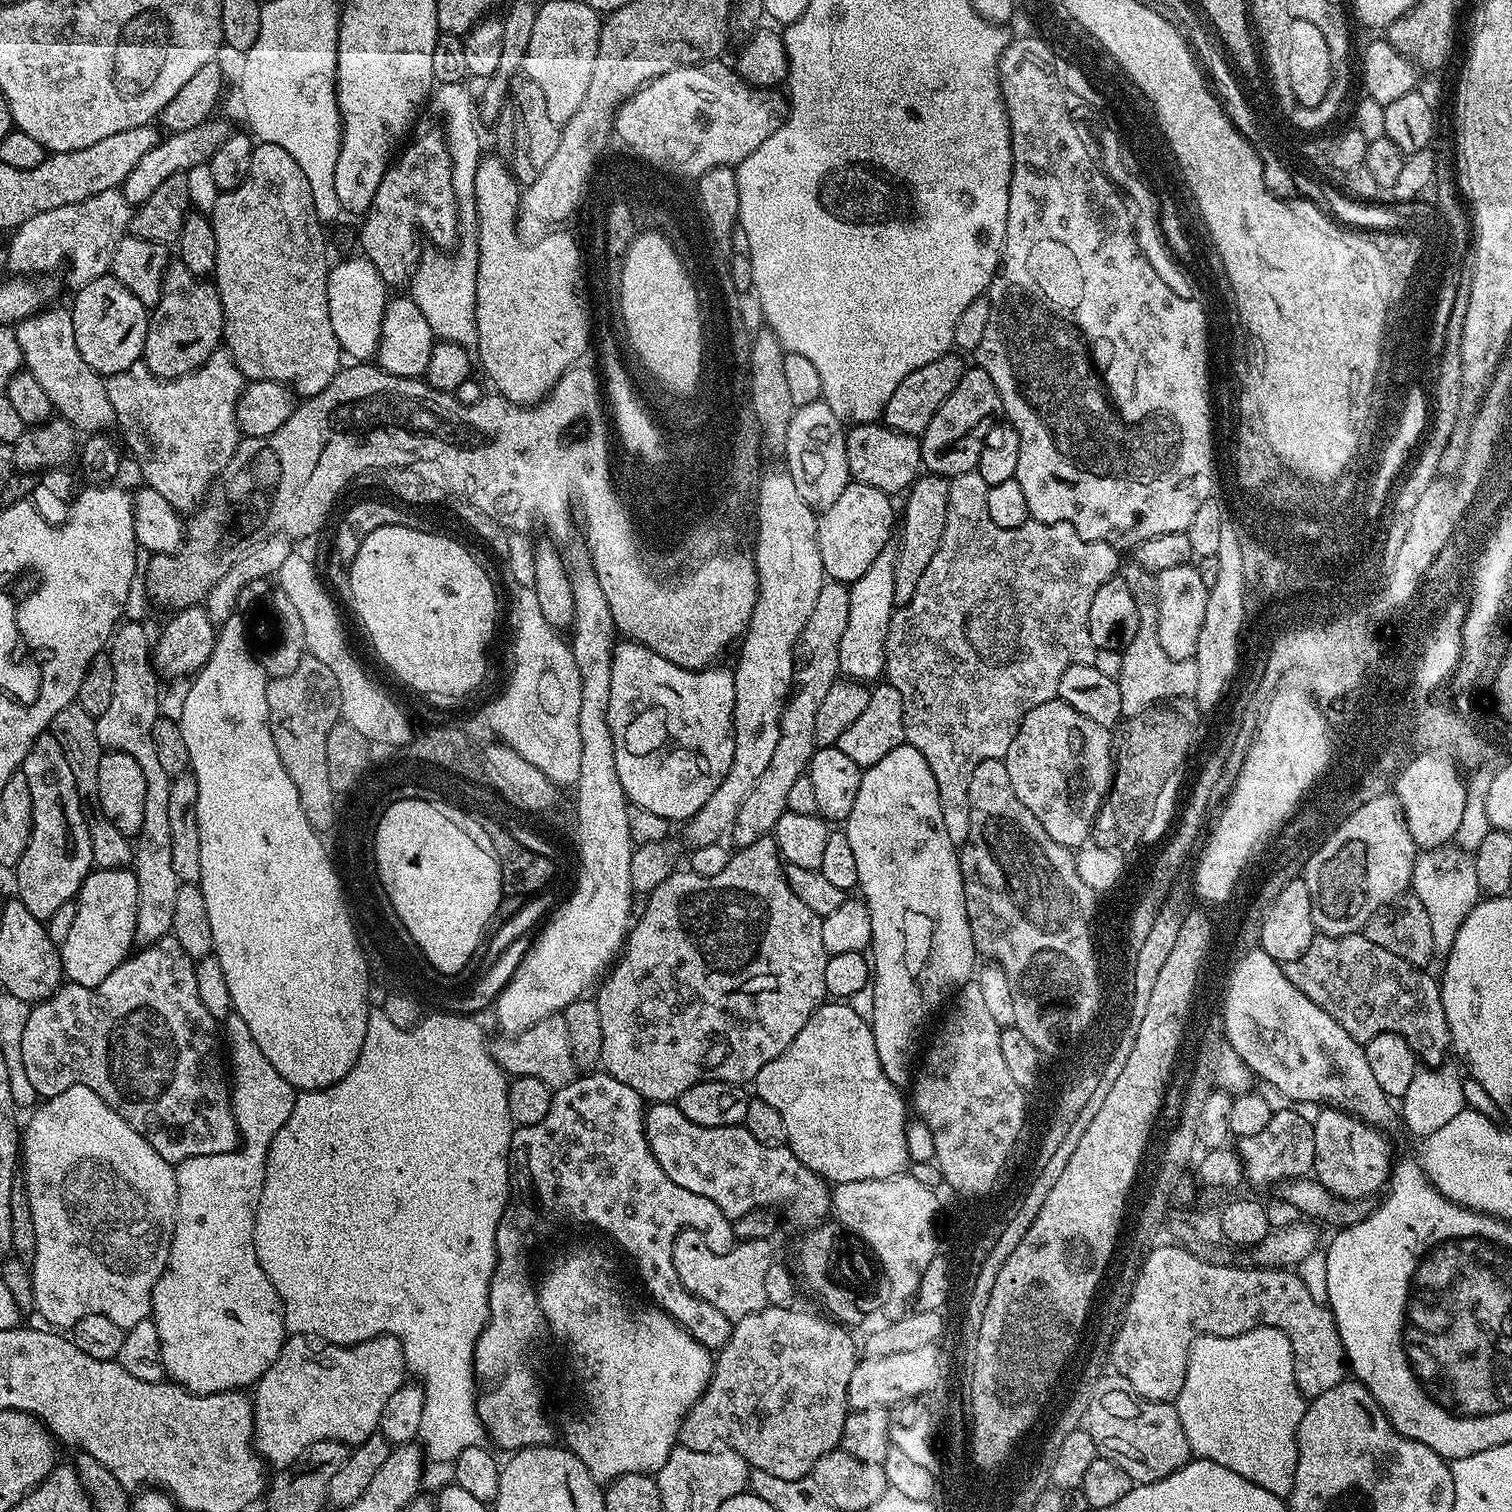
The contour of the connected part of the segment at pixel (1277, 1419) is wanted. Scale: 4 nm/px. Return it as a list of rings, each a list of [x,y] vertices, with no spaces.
[[[1255,1328],[1237,1336],[1197,1335],[1188,1351],[1188,1369],[1175,1406],[1192,1456],[1218,1462],[1234,1474],[1242,1474],[1254,1486],[1270,1490],[1270,1494],[1287,1498],[1294,1486],[1294,1470],[1298,1466],[1296,1435],[1304,1417],[1306,1397],[1294,1382],[1294,1354],[1290,1338],[1280,1328]]]

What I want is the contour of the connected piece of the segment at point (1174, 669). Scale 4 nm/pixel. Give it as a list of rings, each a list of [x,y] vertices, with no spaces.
[[[1148,628],[1144,632],[1135,632],[1132,641],[1125,644],[1120,656],[1120,694],[1122,713],[1125,717],[1135,716],[1145,708],[1153,707],[1157,702],[1172,702],[1177,698],[1188,698],[1196,691],[1196,661],[1175,660],[1162,650],[1162,642]]]

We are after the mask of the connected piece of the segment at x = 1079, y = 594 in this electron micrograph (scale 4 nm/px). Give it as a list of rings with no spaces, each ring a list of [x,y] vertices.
[[[976,471],[958,474],[948,480],[946,530],[942,534],[934,558],[930,558],[930,566],[926,566],[926,574],[922,574],[922,579],[918,582],[914,598],[910,598],[908,604],[901,604],[893,611],[884,651],[887,683],[894,685],[898,694],[902,694],[905,741],[913,744],[922,754],[922,758],[926,758],[930,774],[934,774],[934,782],[938,782],[942,826],[946,826],[950,842],[957,846],[963,846],[970,834],[970,778],[974,778],[978,762],[1004,759],[1006,750],[1010,750],[1010,742],[1014,742],[1014,734],[1018,734],[1025,714],[1042,702],[1057,699],[1058,682],[1070,666],[1097,663],[1098,650],[1092,644],[1088,625],[1090,606],[1094,602],[1094,594],[1098,594],[1100,587],[1117,575],[1122,564],[1121,553],[1117,548],[1104,540],[1082,538],[1078,530],[1074,530],[1074,526],[1065,520],[1057,524],[1043,524],[1030,518],[1017,528],[1003,528],[990,522],[990,510],[986,510],[986,494],[989,487],[989,484],[982,482],[982,474]]]

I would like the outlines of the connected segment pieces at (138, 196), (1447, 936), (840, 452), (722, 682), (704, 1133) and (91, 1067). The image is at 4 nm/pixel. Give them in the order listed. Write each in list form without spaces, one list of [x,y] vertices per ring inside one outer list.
[[[219,118],[207,120],[202,126],[194,126],[194,130],[165,135],[124,179],[122,191],[128,204],[133,206],[144,204],[146,198],[150,198],[150,194],[154,194],[154,190],[162,186],[162,182],[166,182],[166,178],[179,176],[192,168],[197,168],[199,164],[207,164],[212,155],[227,144],[229,139],[228,124]]]
[[[1452,846],[1421,851],[1416,857],[1410,888],[1420,899],[1422,906],[1426,906],[1426,914],[1430,914],[1435,954],[1426,970],[1432,975],[1439,976],[1444,972],[1445,962],[1462,922],[1482,899],[1475,859],[1467,851],[1457,850]]]
[[[823,399],[810,406],[795,409],[786,433],[786,448],[783,459],[788,473],[798,486],[798,494],[813,510],[823,510],[838,502],[838,494],[850,482],[846,462],[845,425],[836,417],[834,410]]]
[[[635,642],[617,643],[612,652],[608,721],[622,790],[631,803],[646,806],[670,822],[686,822],[698,814],[710,794],[722,786],[722,778],[734,762],[734,682],[732,672],[720,667],[693,670],[674,666],[674,662]]]
[[[656,1102],[647,1109],[644,1130],[654,1158],[684,1190],[710,1198],[725,1216],[735,1218],[755,1208],[781,1210],[796,1224],[819,1224],[832,1212],[829,1181],[803,1164],[784,1144],[763,1144],[741,1125],[698,1126],[682,1114],[679,1103]]]
[[[170,934],[158,942],[141,947],[139,951],[122,961],[118,970],[114,970],[114,974],[110,974],[110,978],[106,978],[106,982],[102,982],[96,988],[87,988],[81,984],[68,982],[59,988],[49,1000],[32,1004],[30,1018],[26,1018],[26,1027],[22,1030],[22,1066],[26,1066],[26,1075],[29,1076],[37,1097],[40,1098],[57,1096],[62,1094],[62,1090],[75,1084],[90,1086],[90,1090],[94,1090],[98,1098],[107,1102],[123,1120],[130,1122],[130,1126],[134,1126],[134,1130],[138,1130],[138,1134],[142,1134],[142,1138],[146,1138],[146,1142],[150,1142],[150,1146],[154,1146],[154,1150],[158,1150],[158,1154],[162,1154],[162,1158],[166,1158],[173,1166],[191,1156],[235,1152],[241,1147],[242,1135],[240,1136],[240,1128],[236,1125],[238,1116],[234,1111],[233,1101],[230,1099],[230,1084],[226,1079],[225,1069],[224,1072],[220,1069],[222,1044],[218,1036],[218,1041],[216,1041],[216,1036],[212,1033],[215,1028],[217,1031],[218,1022],[210,1014],[210,1010],[206,1010],[206,1006],[202,1004],[202,998],[198,998],[196,965],[192,957],[188,956],[186,950],[182,948],[182,942],[178,942],[178,938]]]

